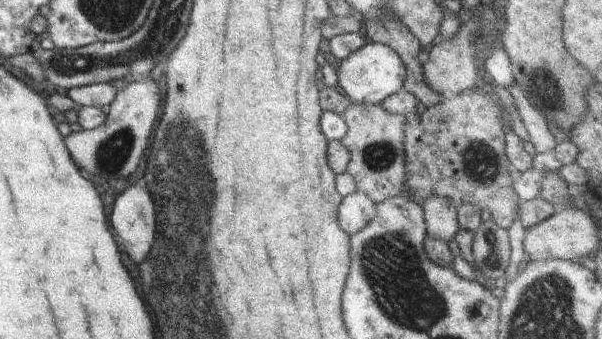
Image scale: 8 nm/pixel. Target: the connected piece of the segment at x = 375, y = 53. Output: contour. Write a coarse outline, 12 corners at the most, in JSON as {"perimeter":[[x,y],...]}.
{"perimeter":[[367,39],[340,63],[346,102],[380,106],[406,72],[392,48]]}

